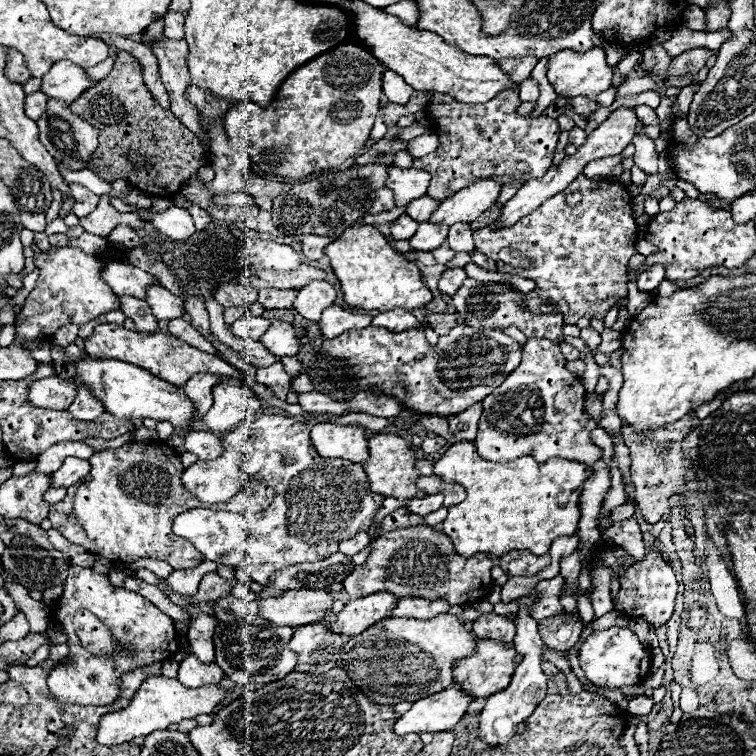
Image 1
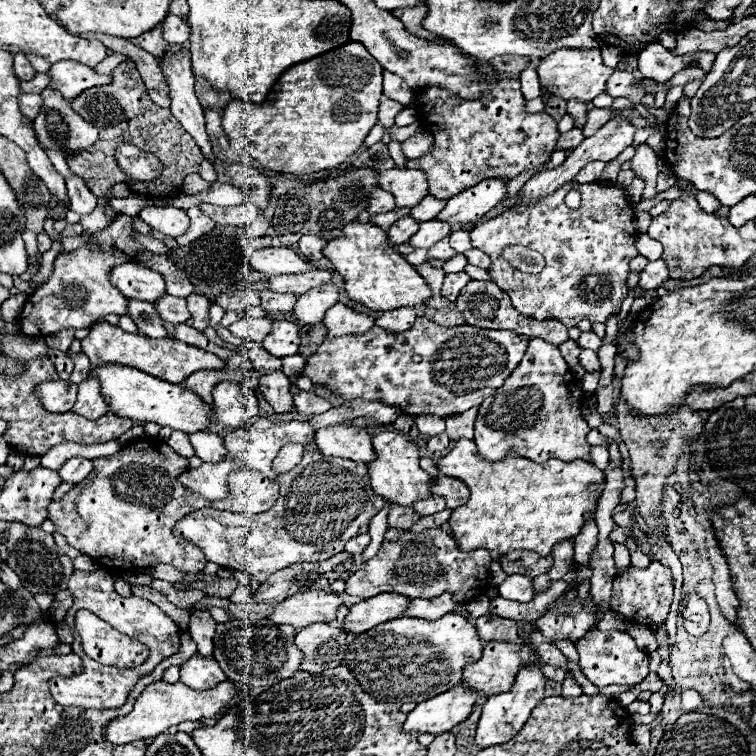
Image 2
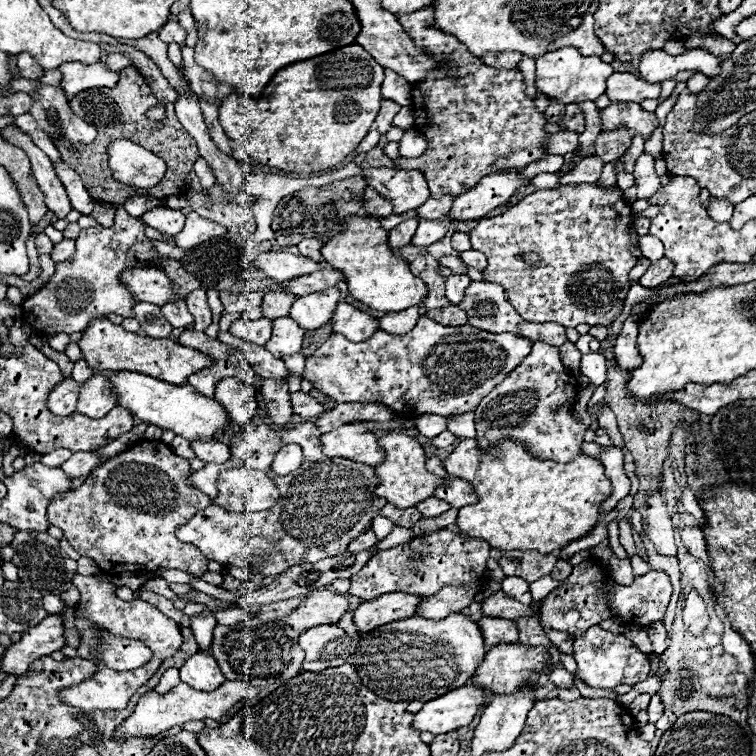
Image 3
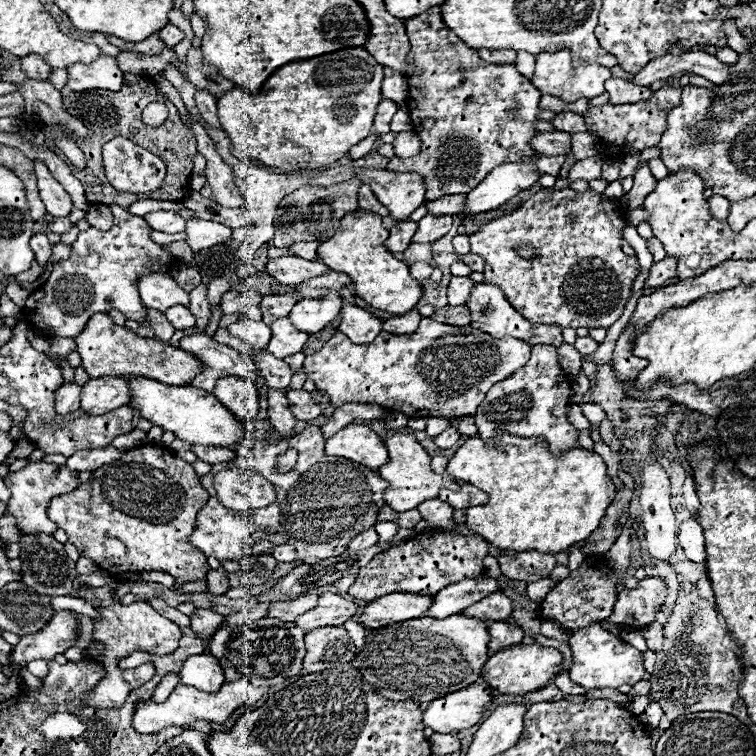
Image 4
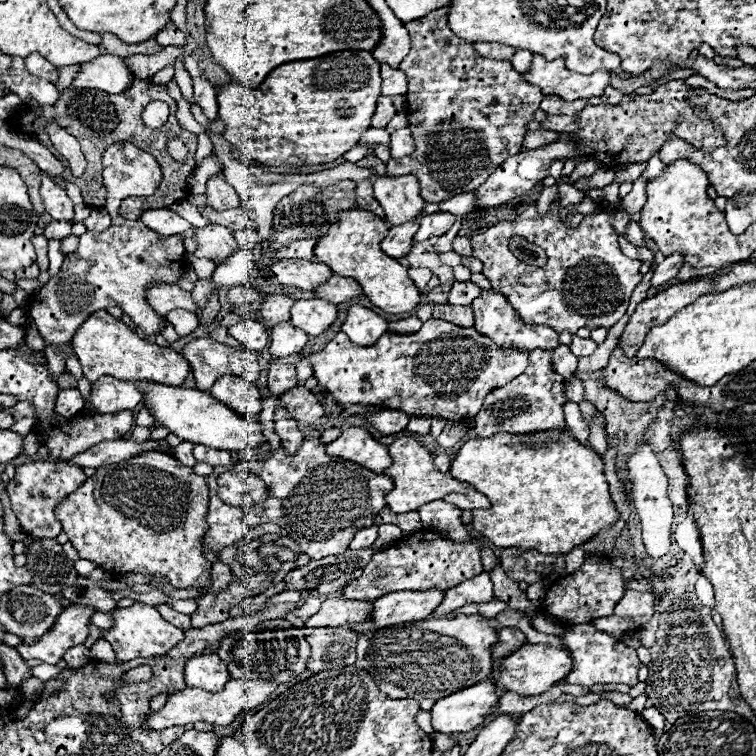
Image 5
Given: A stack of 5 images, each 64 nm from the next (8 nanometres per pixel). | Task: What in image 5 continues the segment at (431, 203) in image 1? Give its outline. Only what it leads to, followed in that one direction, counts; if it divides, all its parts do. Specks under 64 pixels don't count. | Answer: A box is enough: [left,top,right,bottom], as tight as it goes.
[440,192,478,216]

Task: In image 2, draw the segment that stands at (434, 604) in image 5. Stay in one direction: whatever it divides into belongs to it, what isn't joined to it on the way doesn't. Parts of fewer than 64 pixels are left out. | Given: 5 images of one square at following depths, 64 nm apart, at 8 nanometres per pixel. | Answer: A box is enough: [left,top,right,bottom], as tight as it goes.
[342,594,412,634]

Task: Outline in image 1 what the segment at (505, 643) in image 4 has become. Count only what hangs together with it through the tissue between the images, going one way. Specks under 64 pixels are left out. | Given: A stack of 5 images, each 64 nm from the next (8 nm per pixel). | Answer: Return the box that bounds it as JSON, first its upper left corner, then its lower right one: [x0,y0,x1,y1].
[472,614,516,642]

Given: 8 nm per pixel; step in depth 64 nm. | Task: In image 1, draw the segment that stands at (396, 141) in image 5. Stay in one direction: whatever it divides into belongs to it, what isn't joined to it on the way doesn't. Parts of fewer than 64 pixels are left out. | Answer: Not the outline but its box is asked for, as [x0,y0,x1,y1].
[406,132,438,158]

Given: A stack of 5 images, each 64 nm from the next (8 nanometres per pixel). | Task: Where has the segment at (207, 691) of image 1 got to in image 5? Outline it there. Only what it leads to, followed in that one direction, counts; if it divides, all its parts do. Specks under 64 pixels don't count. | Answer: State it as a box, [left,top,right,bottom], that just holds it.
[144,680,278,730]

